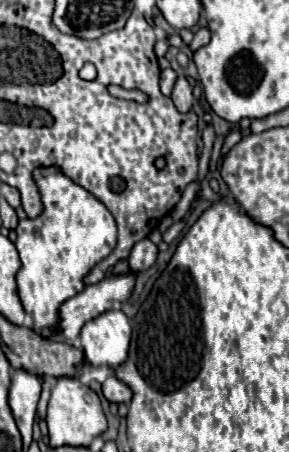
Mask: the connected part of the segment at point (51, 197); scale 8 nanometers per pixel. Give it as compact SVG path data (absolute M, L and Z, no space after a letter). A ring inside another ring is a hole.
M40 166L34 170L34 182L40 190L42 198L42 214L34 220L26 218L20 220L16 228L16 250L20 254L20 270L16 274L16 284L18 284L18 294L20 302L24 306L24 312L32 316L34 326L32 330L38 332L44 338L60 338L60 306L82 292L86 288L84 276L100 262L104 260L116 246L116 222L110 210L88 190L84 190L80 184L70 180L58 166Z

